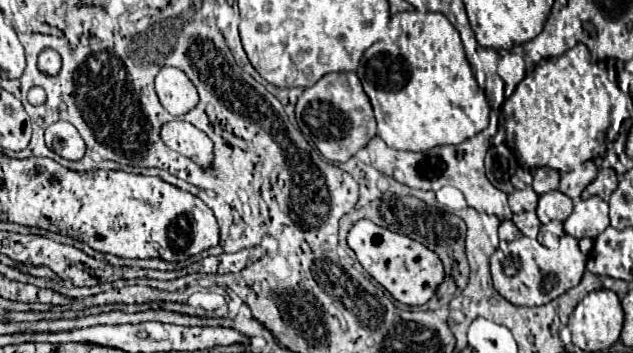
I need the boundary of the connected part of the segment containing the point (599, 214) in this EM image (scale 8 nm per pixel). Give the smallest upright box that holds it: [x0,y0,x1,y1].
[565,196,609,240]

